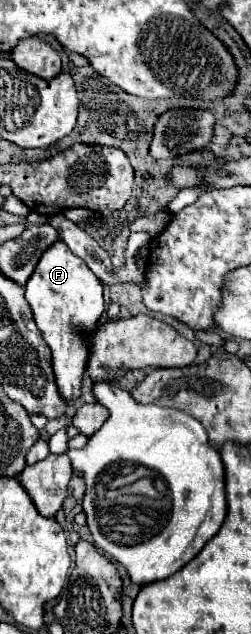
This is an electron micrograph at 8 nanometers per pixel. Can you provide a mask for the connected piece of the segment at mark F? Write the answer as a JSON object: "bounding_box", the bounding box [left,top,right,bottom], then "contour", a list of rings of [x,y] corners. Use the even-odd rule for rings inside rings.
{"bounding_box":[24,242,104,404],"contour":[[[58,242],[42,254],[24,288],[26,300],[34,312],[36,326],[52,350],[52,368],[58,392],[66,404],[72,404],[76,398],[80,398],[84,366],[88,358],[86,334],[96,328],[104,312],[102,282],[94,276],[82,258],[72,254],[64,242]]]}

